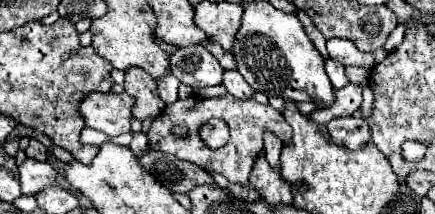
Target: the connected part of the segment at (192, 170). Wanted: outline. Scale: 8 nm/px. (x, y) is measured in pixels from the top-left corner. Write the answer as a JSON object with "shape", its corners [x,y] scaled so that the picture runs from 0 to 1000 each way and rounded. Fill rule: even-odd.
{"shape":[[[340,701],[331,729],[322,729],[322,766],[336,794],[349,794],[354,832],[391,897],[432,907],[446,869],[460,869],[460,860],[492,869],[492,832],[469,785],[441,757],[409,748],[395,720]]]}

